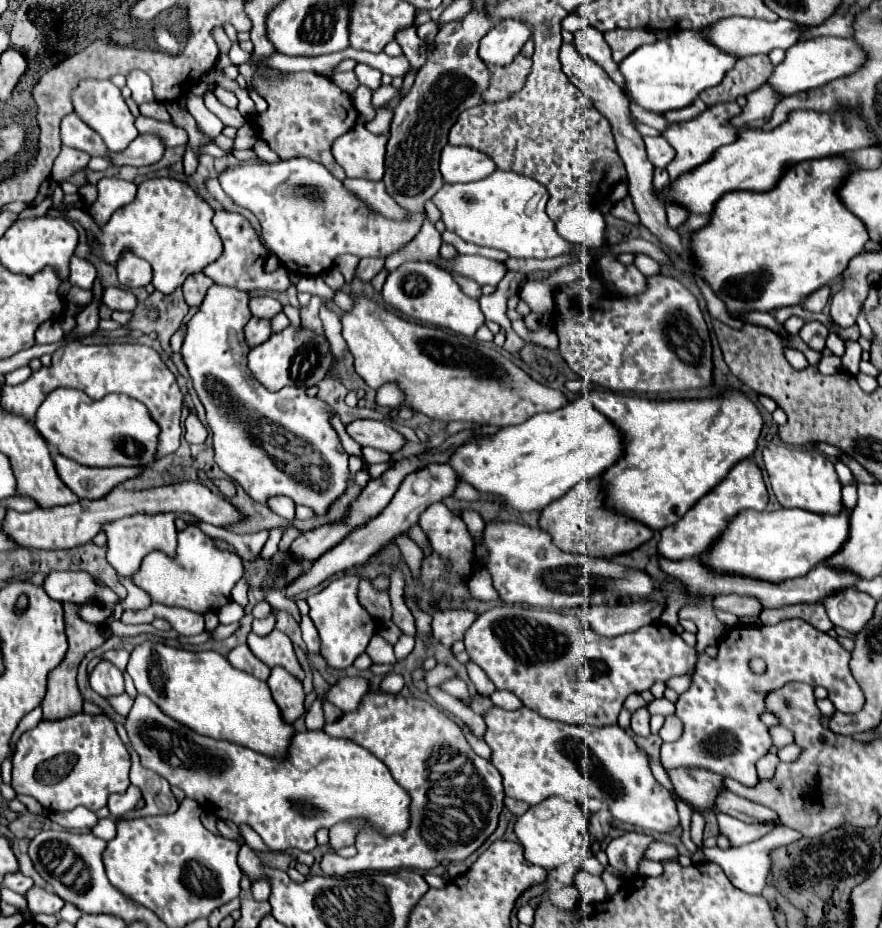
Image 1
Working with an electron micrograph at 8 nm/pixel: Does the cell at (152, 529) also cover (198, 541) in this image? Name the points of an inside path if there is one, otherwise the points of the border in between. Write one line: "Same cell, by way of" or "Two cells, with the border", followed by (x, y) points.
Two cells, with the border (131, 579), (137, 571), (140, 571), (144, 558), (153, 551), (160, 551), (169, 557), (175, 557), (177, 552), (177, 532)

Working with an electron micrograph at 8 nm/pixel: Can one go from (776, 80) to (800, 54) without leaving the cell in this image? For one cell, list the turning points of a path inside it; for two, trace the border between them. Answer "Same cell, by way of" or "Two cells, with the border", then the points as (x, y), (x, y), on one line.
Same cell, by way of (790, 68)

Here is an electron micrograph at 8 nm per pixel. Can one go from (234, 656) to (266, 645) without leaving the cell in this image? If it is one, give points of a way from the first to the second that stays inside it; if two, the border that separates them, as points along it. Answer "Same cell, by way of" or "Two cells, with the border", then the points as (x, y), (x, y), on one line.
Two cells, with the border (247, 644), (250, 647), (252, 654), (254, 654), (256, 658), (259, 658), (262, 662), (264, 662), (264, 664), (267, 664), (271, 669)

